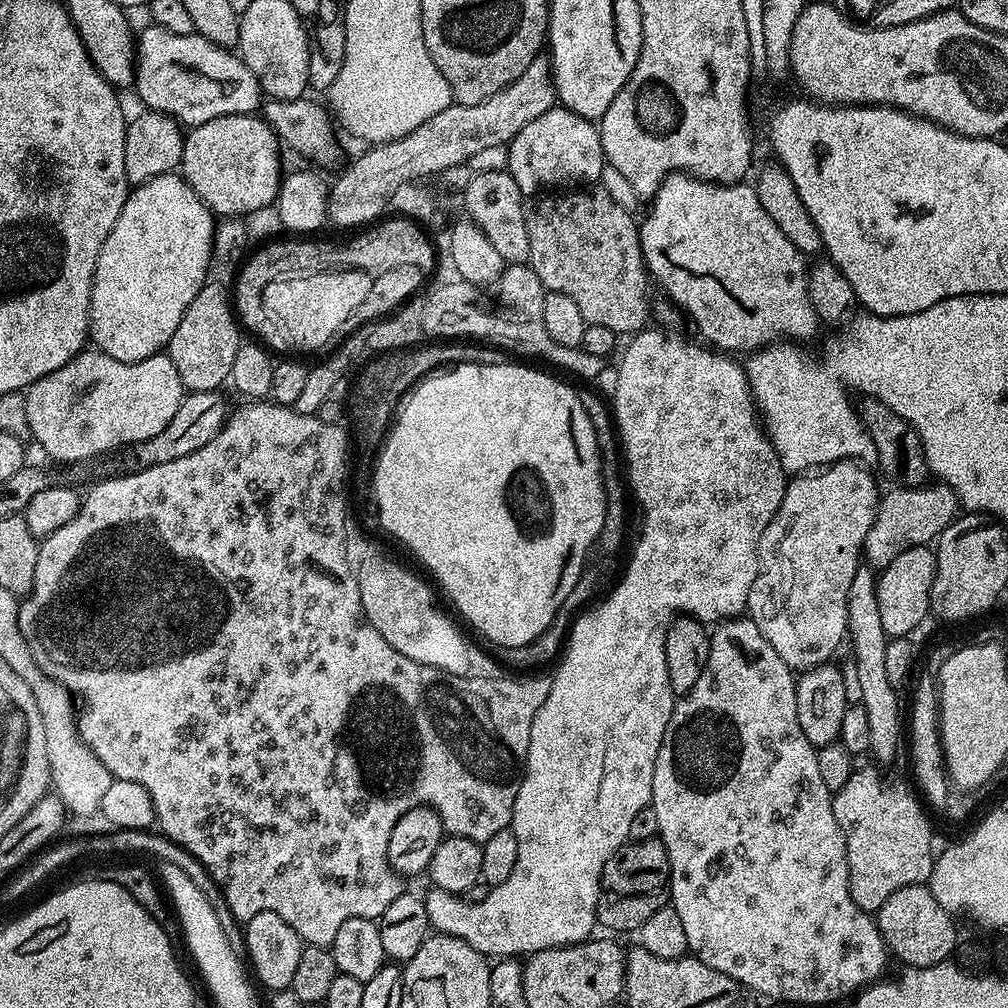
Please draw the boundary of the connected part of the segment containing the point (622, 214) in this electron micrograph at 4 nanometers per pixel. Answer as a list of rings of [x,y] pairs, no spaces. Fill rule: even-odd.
[[[588,186],[583,190],[560,190],[555,194],[540,194],[525,203],[526,234],[530,234],[528,264],[534,274],[538,274],[545,290],[566,294],[566,298],[577,304],[578,310],[582,310],[585,324],[607,326],[617,334],[635,334],[649,323],[648,316],[650,320],[650,277],[644,267],[644,255],[640,249],[638,220],[606,189],[600,187]]]

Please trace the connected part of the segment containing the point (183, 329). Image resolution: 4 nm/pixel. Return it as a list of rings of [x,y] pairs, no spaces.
[[[206,282],[202,290],[194,294],[194,302],[186,306],[186,314],[182,314],[182,322],[178,322],[178,330],[174,330],[166,349],[188,392],[217,391],[220,383],[229,379],[234,354],[238,354],[242,343],[242,328],[238,323],[233,293],[229,285],[227,288],[224,284],[212,283]]]

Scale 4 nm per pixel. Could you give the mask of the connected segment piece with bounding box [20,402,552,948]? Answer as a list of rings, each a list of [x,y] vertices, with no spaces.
[[[244,402],[240,409],[233,411],[214,438],[202,446],[202,450],[194,450],[194,454],[186,454],[177,460],[165,464],[155,464],[149,468],[140,468],[129,476],[112,476],[109,480],[100,480],[87,493],[83,493],[78,514],[66,522],[54,534],[43,537],[39,541],[40,553],[35,567],[32,591],[20,600],[20,629],[30,646],[30,654],[37,666],[51,680],[57,682],[78,698],[82,707],[78,712],[78,731],[80,741],[93,752],[110,770],[112,777],[118,780],[129,780],[146,786],[146,794],[154,802],[156,824],[172,843],[185,848],[194,859],[208,871],[208,877],[222,890],[226,898],[226,906],[234,914],[234,918],[247,922],[254,914],[273,912],[278,914],[304,941],[313,948],[328,948],[341,928],[342,922],[350,922],[350,918],[366,918],[379,921],[380,916],[406,890],[406,884],[390,866],[386,846],[390,842],[390,830],[394,830],[394,822],[406,814],[406,810],[414,810],[414,806],[430,806],[442,818],[445,833],[449,836],[461,836],[467,840],[483,842],[493,837],[498,830],[509,827],[512,823],[514,798],[518,798],[518,786],[524,779],[524,764],[528,760],[530,750],[530,726],[534,722],[534,714],[542,710],[542,702],[546,702],[546,694],[550,694],[551,679],[544,674],[528,674],[525,680],[511,680],[508,676],[451,676],[449,672],[438,670],[434,666],[426,666],[422,662],[414,662],[414,658],[406,658],[406,654],[398,654],[378,630],[364,616],[362,602],[358,598],[358,586],[354,582],[352,565],[346,558],[346,538],[350,531],[348,525],[348,500],[344,497],[344,479],[348,476],[348,436],[340,424],[322,422],[319,415],[307,416],[298,414],[295,407],[271,402]]]

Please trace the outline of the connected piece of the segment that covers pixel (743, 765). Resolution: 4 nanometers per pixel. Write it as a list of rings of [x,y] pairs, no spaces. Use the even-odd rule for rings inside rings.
[[[737,618],[717,623],[711,629],[710,635],[712,638],[710,642],[710,658],[706,658],[706,666],[702,670],[702,678],[698,678],[698,682],[694,682],[693,688],[673,703],[670,722],[666,726],[666,734],[662,738],[662,746],[658,750],[658,758],[654,762],[654,782],[652,783],[652,802],[650,806],[658,818],[658,836],[666,846],[666,854],[668,855],[670,870],[672,871],[670,906],[678,914],[678,918],[682,918],[682,930],[686,930],[686,942],[688,943],[689,953],[704,962],[706,966],[713,967],[714,970],[720,971],[723,975],[728,975],[732,980],[736,981],[737,985],[744,987],[745,984],[750,991],[757,992],[760,996],[769,996],[772,1000],[785,1000],[788,1004],[828,1004],[831,1000],[842,999],[843,996],[848,996],[847,998],[855,997],[857,993],[867,988],[869,984],[881,979],[880,971],[883,970],[884,963],[890,960],[890,953],[884,943],[880,929],[876,926],[875,919],[869,913],[863,912],[850,894],[846,842],[844,841],[842,830],[834,818],[834,810],[832,809],[833,793],[828,791],[826,782],[822,782],[822,774],[818,774],[817,745],[811,744],[806,738],[806,734],[802,734],[802,726],[798,726],[798,706],[796,705],[797,677],[794,675],[793,669],[788,668],[786,662],[782,662],[782,658],[778,658],[778,653],[775,652],[774,646],[770,646],[770,642],[766,642],[766,638],[762,638],[762,630],[758,630],[758,626],[750,618]]]

